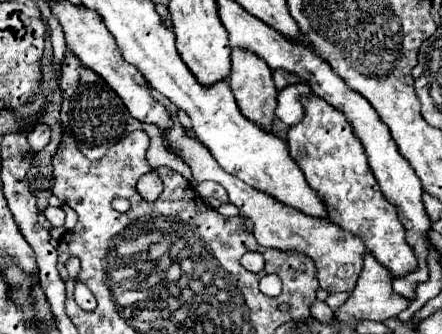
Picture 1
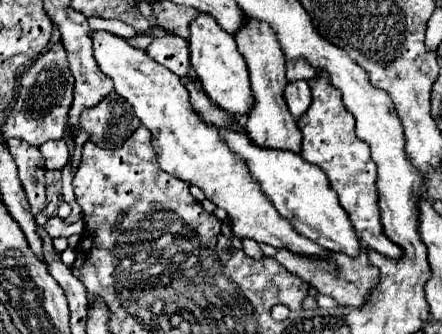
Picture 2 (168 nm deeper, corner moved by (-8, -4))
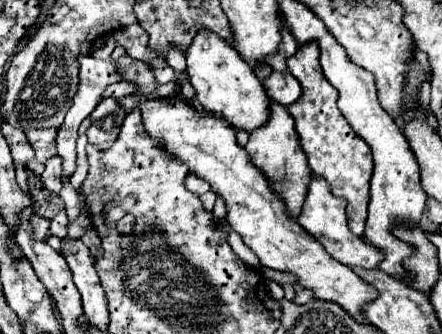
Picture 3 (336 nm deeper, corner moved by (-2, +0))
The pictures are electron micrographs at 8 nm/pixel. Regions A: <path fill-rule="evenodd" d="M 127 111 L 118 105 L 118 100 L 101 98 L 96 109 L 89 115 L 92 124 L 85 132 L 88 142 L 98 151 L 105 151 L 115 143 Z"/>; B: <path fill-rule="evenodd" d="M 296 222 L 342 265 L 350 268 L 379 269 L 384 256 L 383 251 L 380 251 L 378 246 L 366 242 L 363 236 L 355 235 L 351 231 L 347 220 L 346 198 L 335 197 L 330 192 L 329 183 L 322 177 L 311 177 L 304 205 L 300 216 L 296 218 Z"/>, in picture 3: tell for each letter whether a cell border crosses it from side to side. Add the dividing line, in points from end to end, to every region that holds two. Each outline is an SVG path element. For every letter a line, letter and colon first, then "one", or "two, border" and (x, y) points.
A: one
B: one

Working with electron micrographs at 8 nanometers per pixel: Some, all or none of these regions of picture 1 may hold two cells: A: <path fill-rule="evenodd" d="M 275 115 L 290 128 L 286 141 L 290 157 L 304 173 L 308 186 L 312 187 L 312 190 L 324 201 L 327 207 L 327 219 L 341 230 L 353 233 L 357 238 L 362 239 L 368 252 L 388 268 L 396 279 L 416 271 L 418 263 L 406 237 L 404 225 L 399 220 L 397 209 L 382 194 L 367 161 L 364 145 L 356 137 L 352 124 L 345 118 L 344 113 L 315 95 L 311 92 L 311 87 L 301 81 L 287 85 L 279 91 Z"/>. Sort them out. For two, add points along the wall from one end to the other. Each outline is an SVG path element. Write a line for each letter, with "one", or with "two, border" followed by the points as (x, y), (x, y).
A: two, border (311, 93), (305, 94), (302, 97), (303, 116), (298, 122), (289, 127)

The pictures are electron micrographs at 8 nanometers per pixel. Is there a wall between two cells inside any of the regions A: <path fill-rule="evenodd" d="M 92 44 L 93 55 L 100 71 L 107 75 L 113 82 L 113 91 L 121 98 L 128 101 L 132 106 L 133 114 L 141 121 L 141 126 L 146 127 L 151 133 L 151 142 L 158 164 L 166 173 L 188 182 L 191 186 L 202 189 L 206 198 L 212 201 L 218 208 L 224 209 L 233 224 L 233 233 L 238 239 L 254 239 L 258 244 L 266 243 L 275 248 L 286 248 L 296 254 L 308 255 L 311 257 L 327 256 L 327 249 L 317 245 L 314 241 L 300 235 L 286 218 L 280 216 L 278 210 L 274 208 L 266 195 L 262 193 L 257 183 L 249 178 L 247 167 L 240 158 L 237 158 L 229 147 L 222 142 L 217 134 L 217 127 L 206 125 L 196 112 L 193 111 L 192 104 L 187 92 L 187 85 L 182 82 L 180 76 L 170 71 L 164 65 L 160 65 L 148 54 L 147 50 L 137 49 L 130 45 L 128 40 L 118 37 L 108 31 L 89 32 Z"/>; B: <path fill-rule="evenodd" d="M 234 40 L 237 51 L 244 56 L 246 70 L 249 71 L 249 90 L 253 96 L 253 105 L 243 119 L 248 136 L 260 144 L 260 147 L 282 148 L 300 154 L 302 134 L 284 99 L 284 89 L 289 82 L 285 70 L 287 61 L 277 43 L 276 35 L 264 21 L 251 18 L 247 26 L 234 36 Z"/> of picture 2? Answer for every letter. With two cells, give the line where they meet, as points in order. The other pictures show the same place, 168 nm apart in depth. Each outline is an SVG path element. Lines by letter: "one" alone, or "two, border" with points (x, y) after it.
A: one
B: one

